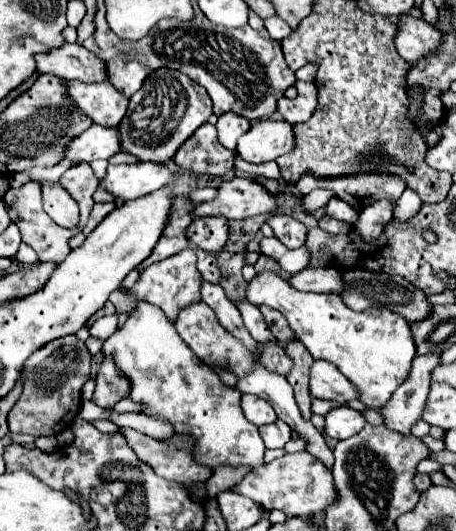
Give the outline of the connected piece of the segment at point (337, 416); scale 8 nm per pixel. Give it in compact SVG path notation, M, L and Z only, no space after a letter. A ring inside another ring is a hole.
M346 405L334 407L332 411L328 411L328 413L324 415L324 419L326 419L324 433L326 433L328 437L332 437L332 439L338 439L338 441L356 435L356 433L366 425L362 413L350 409L350 407L346 407Z

